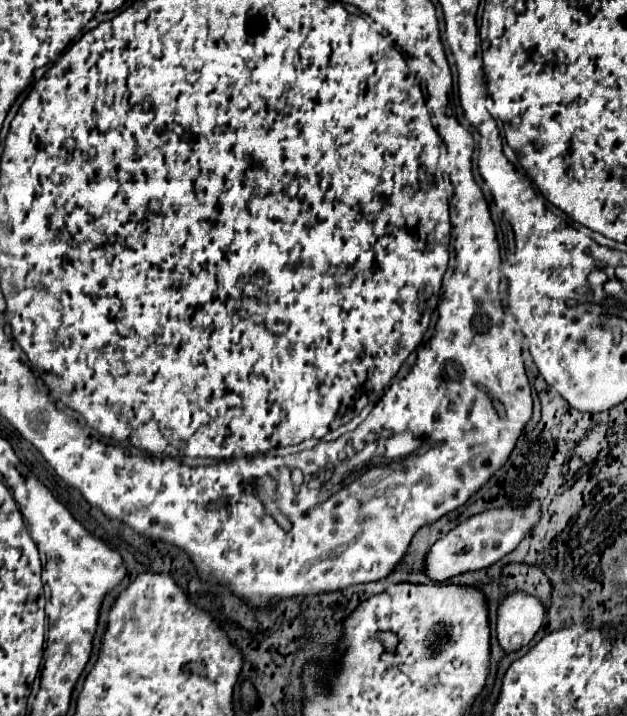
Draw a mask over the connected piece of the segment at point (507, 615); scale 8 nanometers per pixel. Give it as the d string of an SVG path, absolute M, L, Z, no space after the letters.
M524 592L510 594L498 608L498 642L510 654L528 646L544 624L544 606Z

